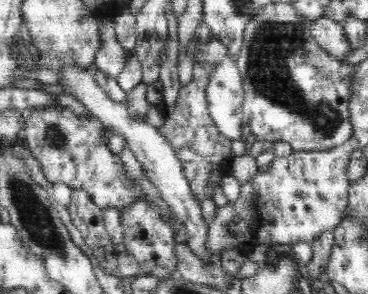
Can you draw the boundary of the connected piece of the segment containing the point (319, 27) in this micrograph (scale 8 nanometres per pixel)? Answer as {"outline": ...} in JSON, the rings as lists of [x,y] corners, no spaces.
{"outline":[[[328,17],[314,19],[310,33],[320,48],[328,51],[336,59],[343,59],[345,54],[350,52],[351,46],[346,39],[344,27]]]}

